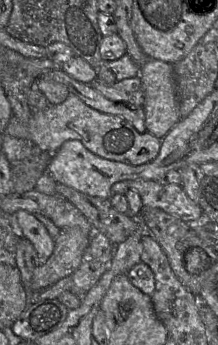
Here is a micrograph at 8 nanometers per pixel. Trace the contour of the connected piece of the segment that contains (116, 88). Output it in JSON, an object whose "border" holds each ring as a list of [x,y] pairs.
{"border":[[[139,76],[105,84],[97,78],[90,84],[106,98],[130,106],[143,107],[144,91]]]}

